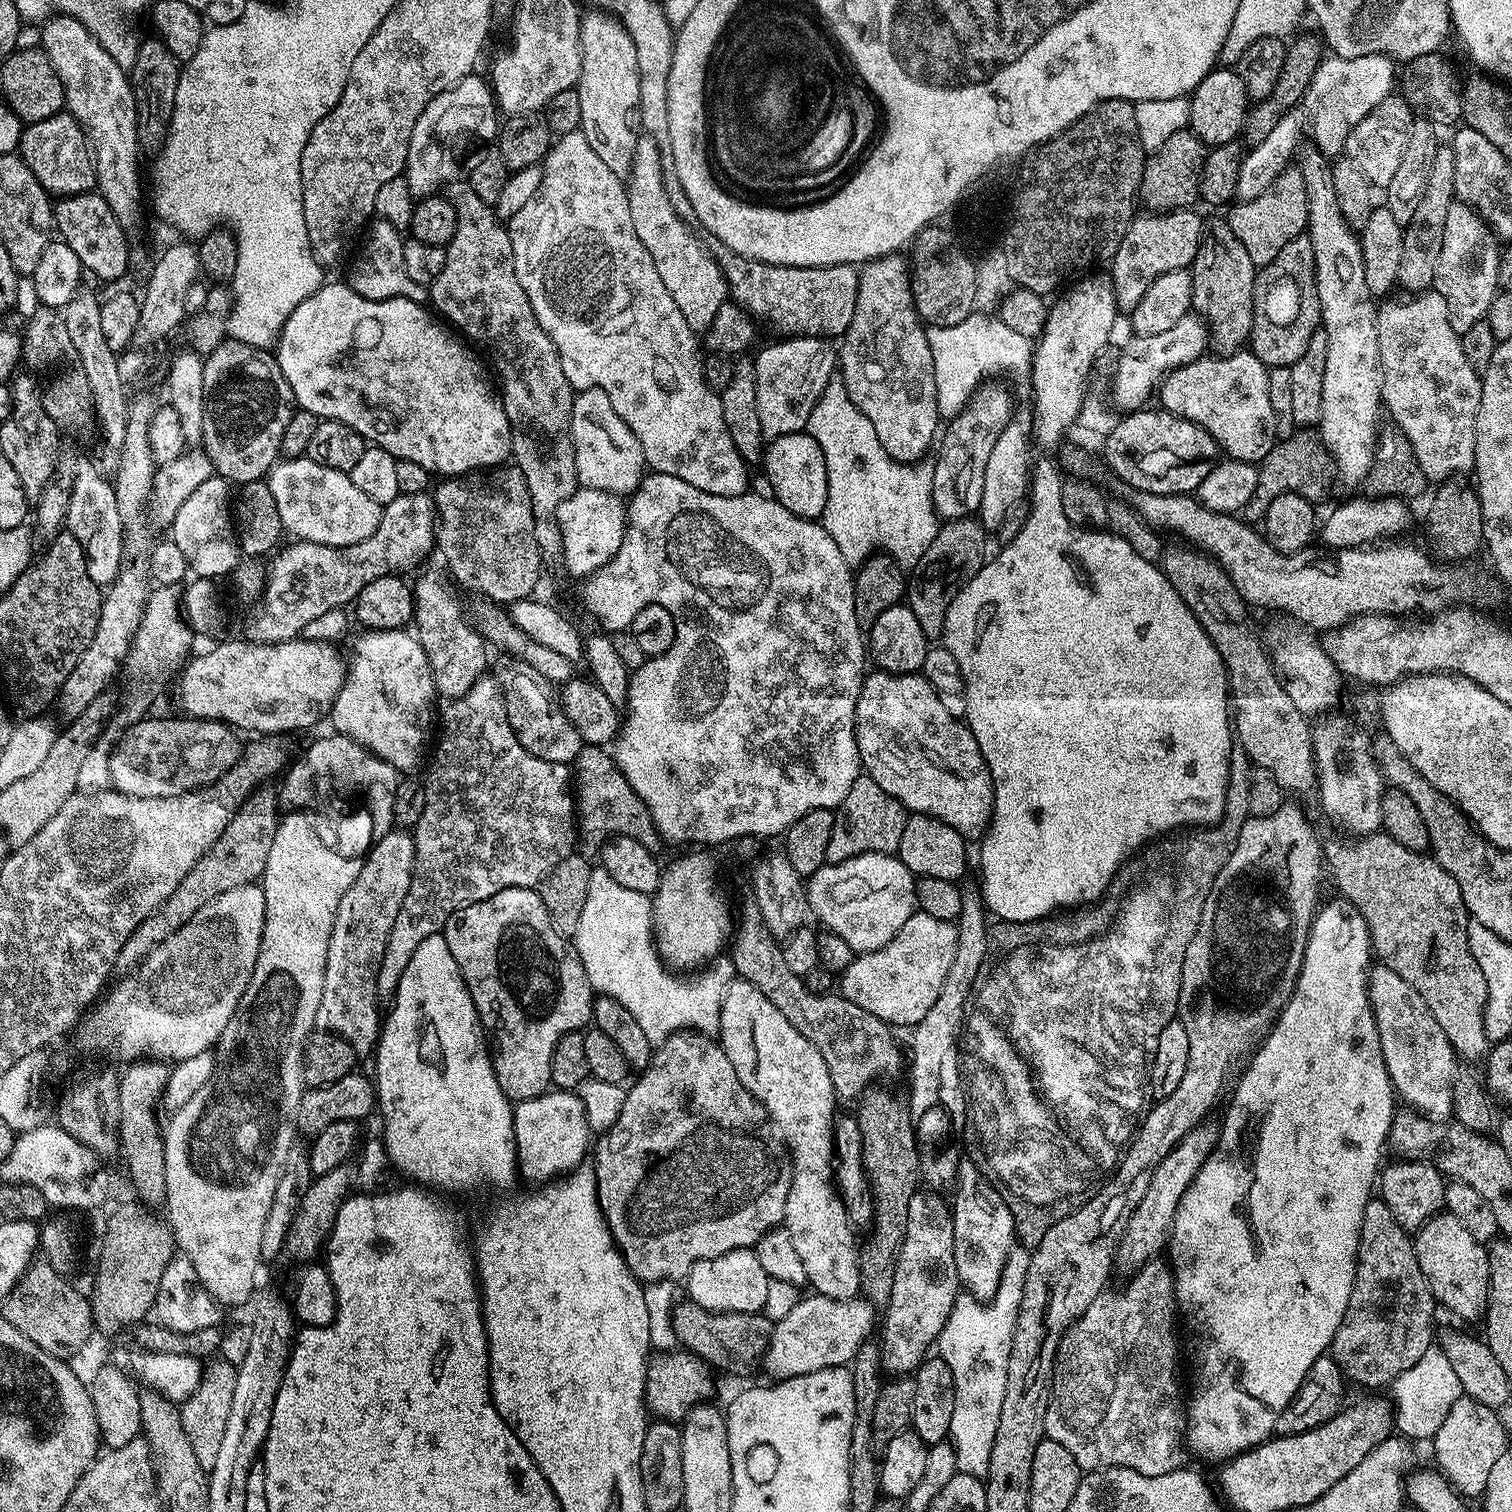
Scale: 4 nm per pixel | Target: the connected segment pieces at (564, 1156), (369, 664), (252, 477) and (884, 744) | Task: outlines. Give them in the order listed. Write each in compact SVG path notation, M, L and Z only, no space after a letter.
M549 1090L540 1096L519 1101L513 1107L512 1121L516 1163L521 1177L540 1180L536 1182L551 1182L585 1163L584 1155L590 1152L590 1129L586 1110L575 1091Z
M395 628L394 630L364 630L352 640L352 657L346 660L344 685L338 690L336 701L332 703L330 721L337 733L348 736L363 748L369 748L374 755L390 762L401 774L412 774L420 763L426 760L424 747L428 744L428 731L433 731L432 699L438 693L432 675L430 662L422 650L419 640L411 631Z
M226 338L213 352L207 353L204 356L202 449L209 456L215 468L215 475L223 476L225 480L236 486L264 480L272 465L281 459L282 434L286 434L286 426L292 417L295 402L290 382L286 382L271 351Z
M872 670L865 675L856 707L856 741L863 771L905 810L912 814L933 816L946 822L946 826L954 826L966 842L983 840L992 819L994 804L986 758L982 758L978 742L967 723L952 716L950 710L942 706L942 698L938 698L934 686L930 686L922 674Z

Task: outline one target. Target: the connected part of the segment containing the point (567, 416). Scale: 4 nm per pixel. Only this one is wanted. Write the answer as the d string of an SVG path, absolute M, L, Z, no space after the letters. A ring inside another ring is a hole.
M457 178L447 185L446 195L450 206L454 206L457 225L454 226L454 238L450 238L447 248L444 249L446 262L442 266L442 274L431 277L430 304L453 329L463 333L483 353L486 360L488 355L487 363L490 368L492 363L491 371L494 376L496 371L498 392L504 402L506 418L510 422L511 459L515 467L524 471L526 486L530 490L532 513L536 519L534 538L545 557L559 557L562 552L560 528L553 517L556 515L558 506L566 502L566 498L573 496L578 487L572 441L574 389L570 386L566 374L562 374L562 362L558 358L558 350L554 342L550 342L546 330L542 330L530 306L530 298L526 298L526 290L522 290L518 282L518 274L514 270L514 246L510 246L510 234L507 227L497 219L493 205L482 202L482 198L478 198L478 194L470 190L468 181L464 178Z

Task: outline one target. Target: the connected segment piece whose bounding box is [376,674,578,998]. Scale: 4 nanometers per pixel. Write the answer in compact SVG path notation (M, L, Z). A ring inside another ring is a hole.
M488 674L481 676L466 694L447 707L444 721L438 724L440 741L436 744L436 753L433 756L431 753L428 777L422 780L424 805L422 818L418 818L414 829L416 849L410 890L406 890L402 910L394 918L394 930L390 930L376 979L376 990L381 997L395 997L398 982L402 982L406 966L410 966L410 958L414 958L414 950L426 938L443 933L444 923L454 910L482 902L498 894L498 890L536 888L562 858L573 855L578 844L578 817L569 765L534 758L522 746L510 726L504 695L496 679Z

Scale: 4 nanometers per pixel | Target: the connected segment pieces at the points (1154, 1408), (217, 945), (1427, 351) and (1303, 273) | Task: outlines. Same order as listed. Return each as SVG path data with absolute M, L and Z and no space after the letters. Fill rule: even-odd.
M1153 1258L1140 1265L1131 1273L1132 1276L1125 1282L1124 1288L1117 1292L1105 1290L1101 1292L1090 1306L1064 1332L1060 1345L1056 1351L1056 1361L1052 1364L1052 1397L1048 1400L1048 1409L1044 1419L1044 1435L1054 1442L1062 1442L1070 1454L1078 1462L1081 1470L1095 1470L1097 1468L1129 1468L1138 1470L1138 1474L1157 1476L1173 1472L1185 1463L1186 1440L1182 1433L1186 1428L1186 1408L1180 1404L1180 1344L1176 1341L1176 1316L1178 1305L1176 1302L1176 1286L1172 1283L1172 1269L1163 1259Z
M259 883L226 890L226 894L218 894L218 898L214 898L209 904L202 906L202 910L198 910L198 914L194 914L194 918L190 918L190 922L186 922L186 926L182 926L177 932L170 934L170 938L166 938L149 956L144 957L131 974L125 975L128 977L117 986L116 997L112 1000L112 1028L116 1031L116 1052L124 1059L124 1062L132 1062L137 1058L151 1058L161 1062L185 1060L186 1058L194 1058L194 1054L209 1051L219 1041L222 1030L226 1030L226 1022L230 1022L230 1018L254 974L254 966L258 962L258 954L260 953L265 918L266 898L264 897L264 889Z
M1435 290L1426 292L1418 292L1409 295L1408 300L1392 300L1389 304L1381 303L1376 313L1376 325L1378 326L1378 358L1380 359L1380 398L1383 407L1392 415L1395 427L1401 436L1408 441L1408 445L1412 448L1412 454L1418 462L1418 466L1422 470L1422 474L1429 482L1443 482L1459 477L1460 472L1471 473L1476 466L1476 455L1474 454L1474 446L1476 445L1476 419L1478 418L1478 406L1482 402L1482 379L1481 373L1474 370L1474 366L1470 366L1470 362L1466 362L1466 354L1462 350L1462 342L1460 341L1461 333L1454 330L1454 326L1450 326L1448 321L1448 303L1446 298L1442 298L1442 294Z
M1307 235L1286 242L1286 246L1282 246L1274 262L1270 262L1265 268L1257 271L1254 306L1252 307L1250 350L1263 364L1267 364L1269 369L1291 368L1294 362L1298 362L1298 358L1302 358L1302 353L1306 350L1306 345L1310 343L1310 338L1321 327L1320 303L1318 302L1318 290L1314 283L1315 278L1314 250Z

